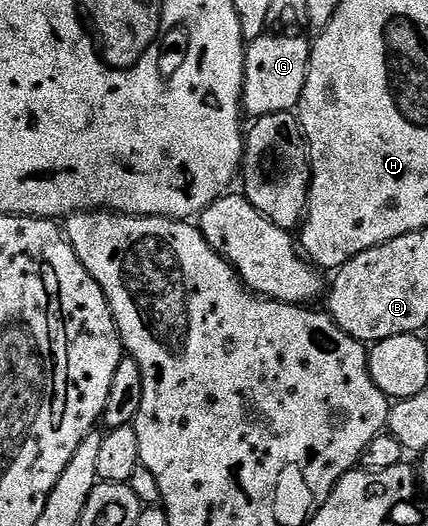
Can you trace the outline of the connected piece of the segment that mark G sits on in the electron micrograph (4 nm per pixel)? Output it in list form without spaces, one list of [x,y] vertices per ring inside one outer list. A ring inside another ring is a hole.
[[[266,35],[248,42],[241,96],[241,107],[246,118],[293,113],[300,106],[303,87],[307,83],[310,48],[310,42],[305,42],[301,35]]]

